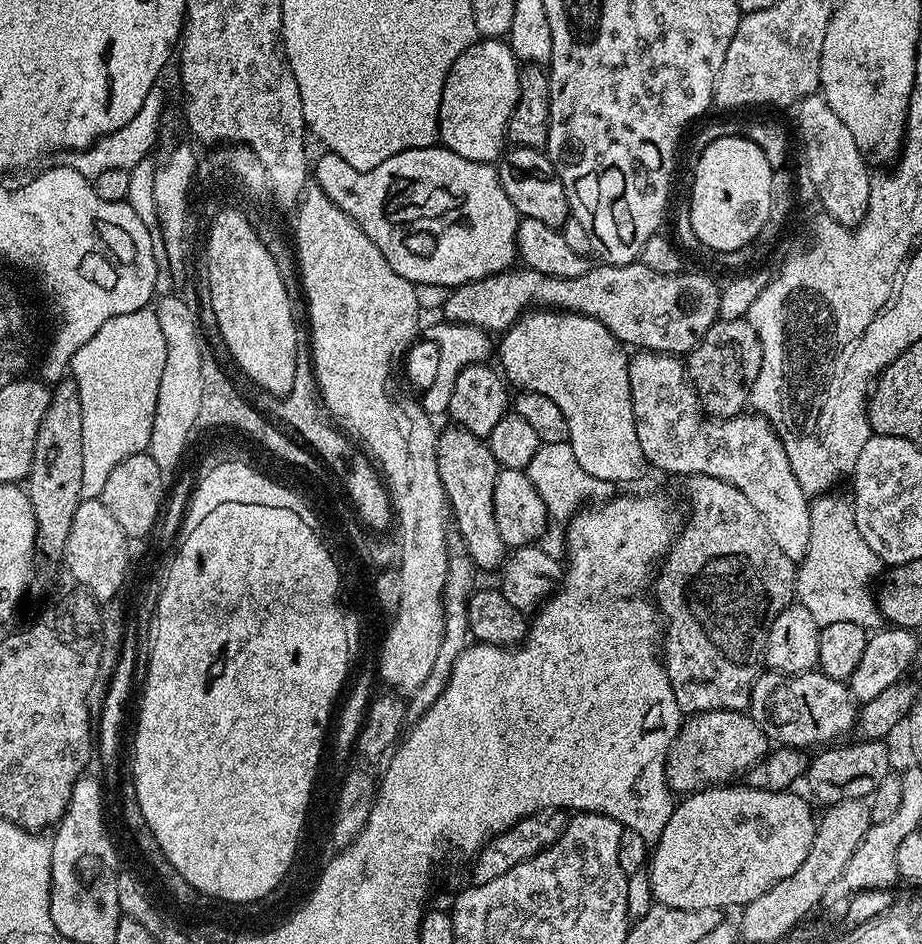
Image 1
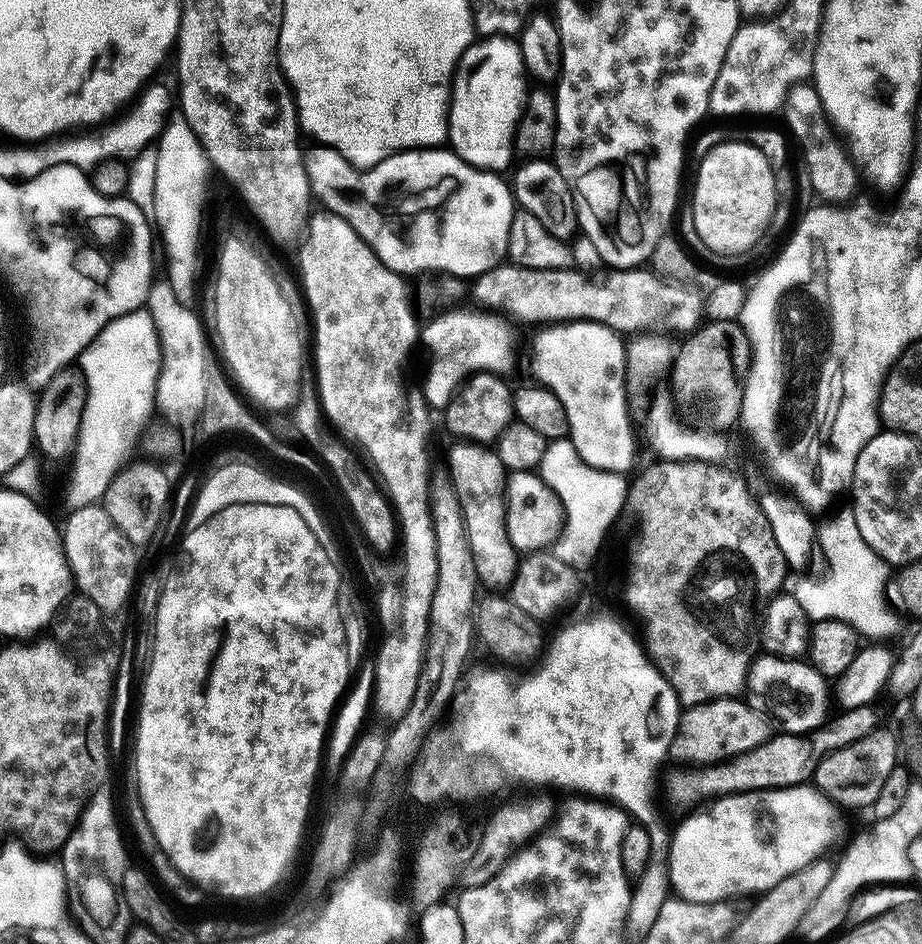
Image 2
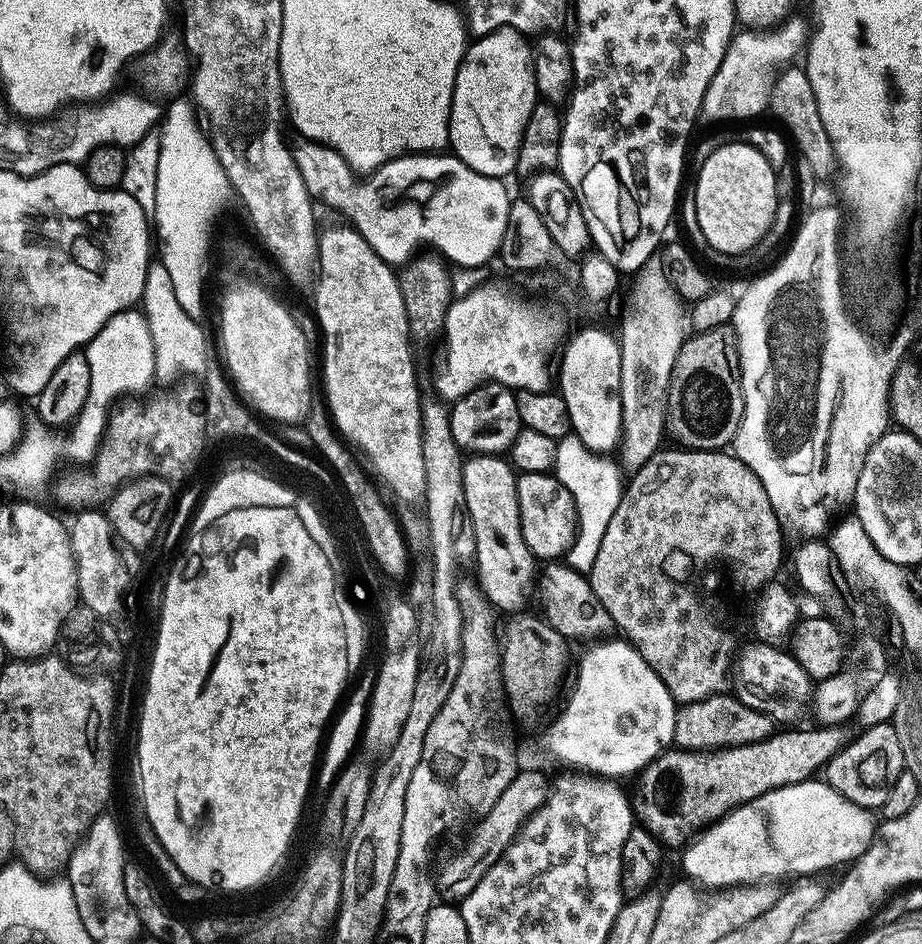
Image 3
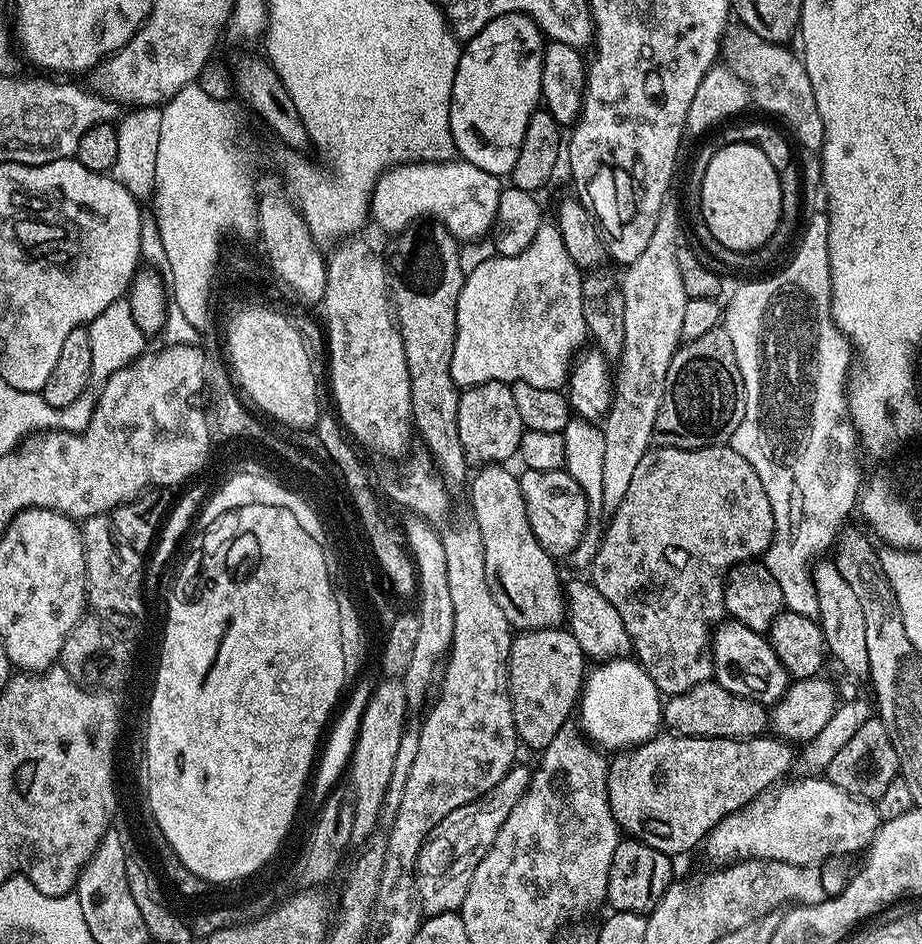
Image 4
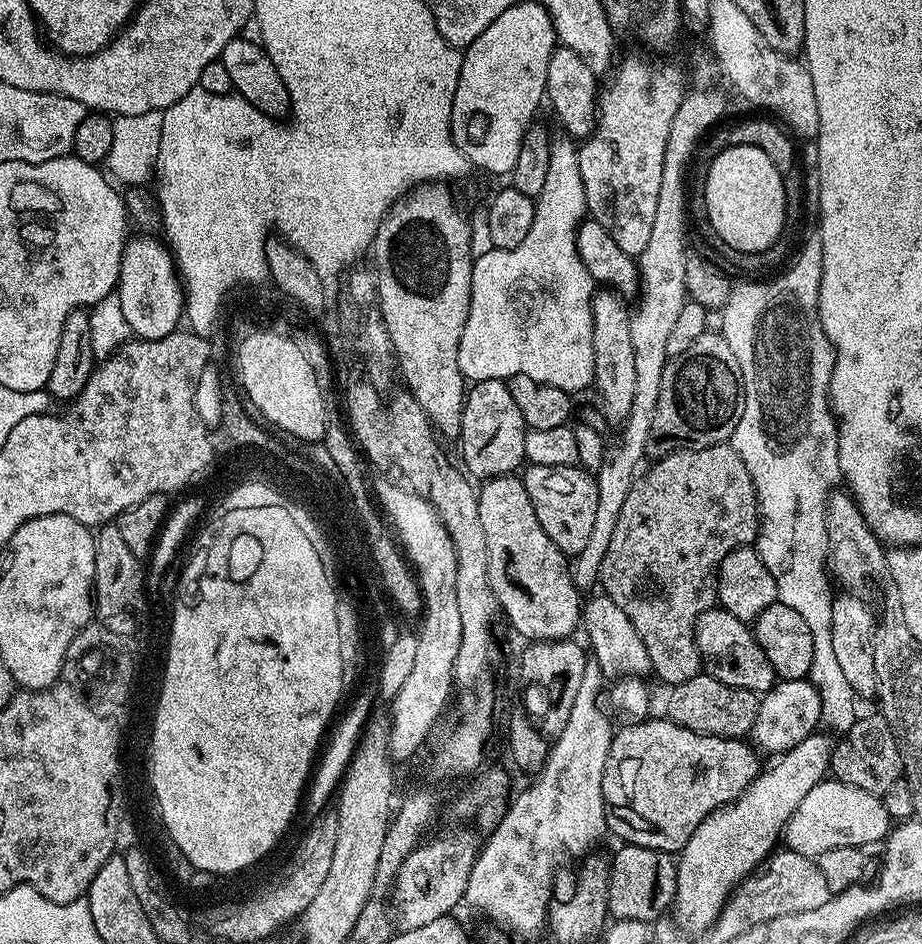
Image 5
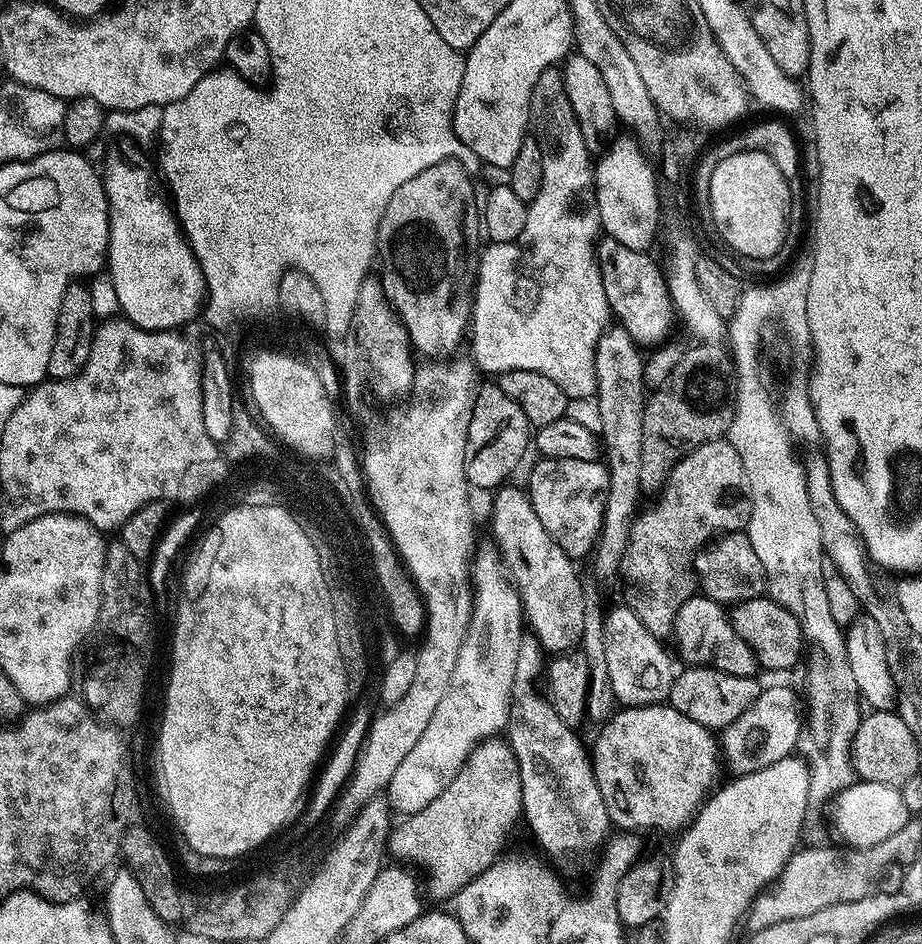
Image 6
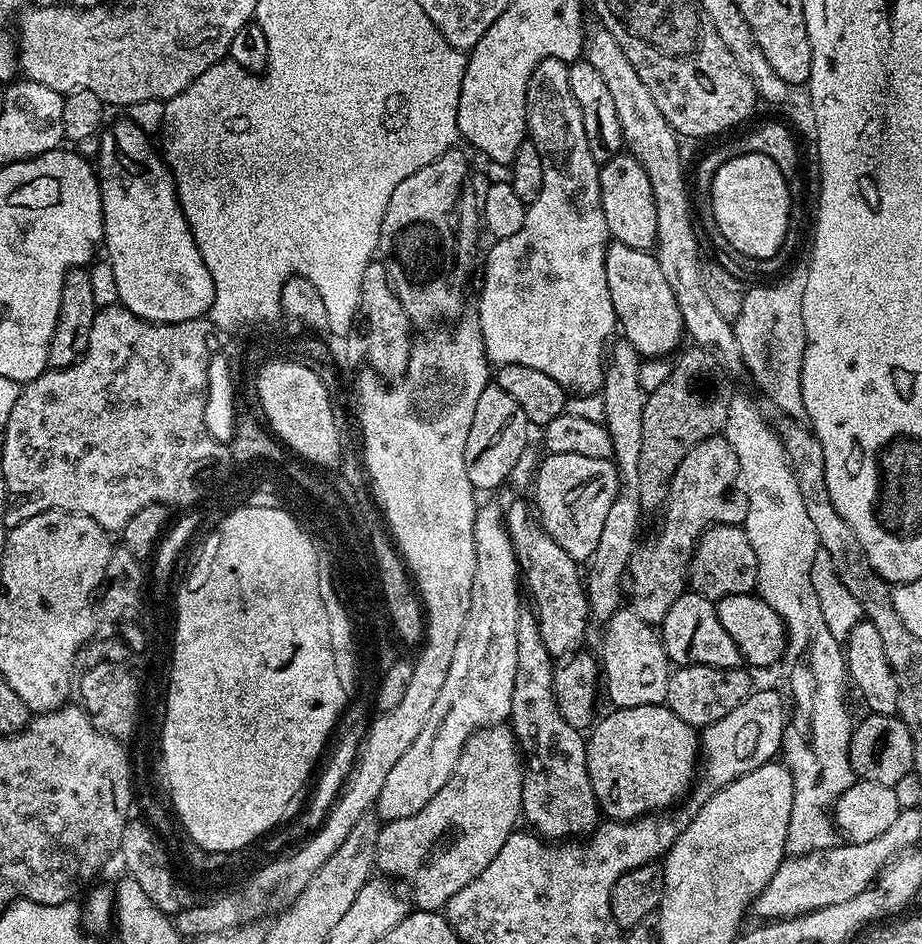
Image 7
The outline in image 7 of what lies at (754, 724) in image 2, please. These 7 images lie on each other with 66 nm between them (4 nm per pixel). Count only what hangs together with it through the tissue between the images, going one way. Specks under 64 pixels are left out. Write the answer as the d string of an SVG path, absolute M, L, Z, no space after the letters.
M685 664L677 667L670 678L666 707L682 722L700 730L709 724L718 722L718 718L726 718L742 701L751 696L754 685L750 677L744 673L743 667L715 668L705 664Z

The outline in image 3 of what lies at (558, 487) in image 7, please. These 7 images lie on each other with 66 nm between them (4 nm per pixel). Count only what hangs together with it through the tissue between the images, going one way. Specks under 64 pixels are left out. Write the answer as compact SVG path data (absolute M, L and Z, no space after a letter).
M521 472L516 477L522 536L540 562L556 562L576 541L576 506L570 490L546 472Z

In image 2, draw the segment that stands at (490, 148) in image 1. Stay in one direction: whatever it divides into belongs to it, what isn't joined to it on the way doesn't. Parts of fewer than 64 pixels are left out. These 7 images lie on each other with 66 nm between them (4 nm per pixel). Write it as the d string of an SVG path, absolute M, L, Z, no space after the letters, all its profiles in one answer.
M501 34L469 44L452 78L447 143L468 164L485 170L504 170L500 168L506 167L514 157L516 123L524 112L530 91L519 43L508 38Z

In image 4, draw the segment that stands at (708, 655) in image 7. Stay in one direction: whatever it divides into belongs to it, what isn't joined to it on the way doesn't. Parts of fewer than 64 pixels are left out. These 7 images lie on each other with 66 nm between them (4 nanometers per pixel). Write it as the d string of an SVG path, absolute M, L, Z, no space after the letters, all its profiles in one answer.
M731 618L717 624L712 633L712 670L715 683L765 706L777 704L790 683L786 666L782 666L778 654L774 654L767 635L750 630L750 626L742 626L742 622Z

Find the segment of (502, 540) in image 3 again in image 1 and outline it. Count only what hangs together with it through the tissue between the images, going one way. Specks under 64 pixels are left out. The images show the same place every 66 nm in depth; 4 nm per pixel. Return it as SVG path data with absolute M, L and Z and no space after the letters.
M448 426L448 429L439 433L436 442L436 460L438 462L438 474L444 487L447 507L450 516L456 519L456 528L464 539L463 551L472 560L477 569L493 568L499 569L506 560L506 545L498 532L496 518L494 516L494 492L496 486L496 473L498 465L494 454L489 450L487 443L481 437L470 434L464 428Z

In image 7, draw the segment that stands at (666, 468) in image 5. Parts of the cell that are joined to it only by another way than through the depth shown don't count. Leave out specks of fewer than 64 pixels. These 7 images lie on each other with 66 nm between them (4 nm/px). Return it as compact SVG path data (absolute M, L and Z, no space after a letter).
M723 435L709 436L707 440L698 442L698 446L694 446L694 450L690 450L686 458L682 458L670 482L668 498L664 501L662 509L664 525L661 526L656 540L650 541L649 544L641 543L628 560L626 576L629 581L632 579L630 607L638 614L638 618L653 626L663 625L670 606L674 606L677 598L684 595L686 591L690 553L700 541L700 535L713 524L743 525L747 513L748 492L744 488L744 479L740 473L738 454L734 454L730 442L724 439Z

